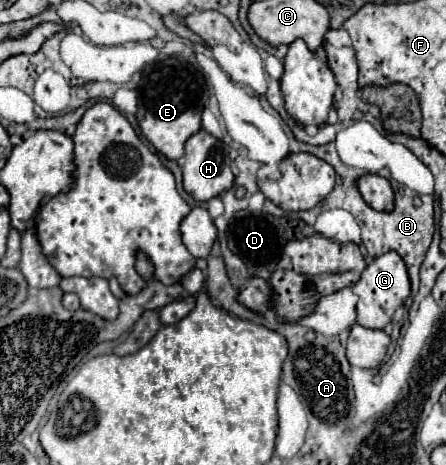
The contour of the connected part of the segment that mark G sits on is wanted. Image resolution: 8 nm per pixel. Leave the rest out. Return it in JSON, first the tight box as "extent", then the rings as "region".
{"extent":[352,252,410,330],"region":[[[386,252],[384,256],[378,256],[364,268],[360,280],[352,286],[352,292],[358,296],[356,324],[364,328],[382,330],[392,320],[396,308],[402,306],[404,300],[410,296],[410,280],[408,280],[404,262],[396,252]]]}

